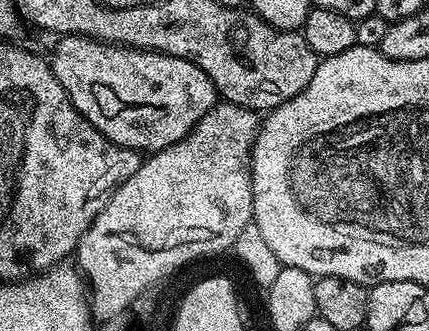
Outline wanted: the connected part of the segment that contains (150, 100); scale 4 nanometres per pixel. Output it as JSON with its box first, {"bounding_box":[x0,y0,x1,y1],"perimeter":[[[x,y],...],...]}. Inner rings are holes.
{"bounding_box":[49,35,220,153],"perimeter":[[[63,35],[57,40],[54,56],[49,56],[50,70],[56,81],[66,90],[74,108],[106,139],[116,145],[139,153],[162,151],[168,145],[176,145],[219,102],[220,96],[214,83],[192,61],[164,55],[160,51],[139,51],[133,47],[119,47],[112,43],[100,43],[84,35]]]}

